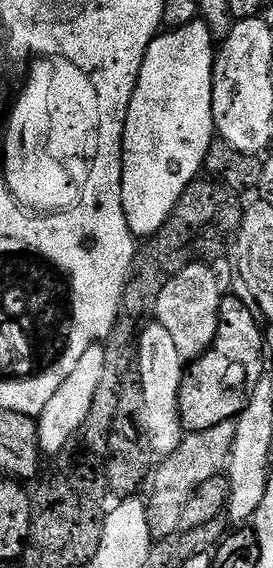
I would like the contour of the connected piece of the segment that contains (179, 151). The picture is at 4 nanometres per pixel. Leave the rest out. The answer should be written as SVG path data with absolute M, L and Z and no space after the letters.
M202 19L191 24L172 28L156 35L143 59L136 90L129 103L123 136L123 177L121 199L125 222L135 238L154 236L177 206L181 194L188 186L200 179L207 163L207 151L213 147L217 135L213 110L213 82L217 41Z

